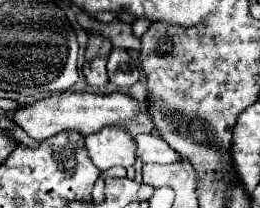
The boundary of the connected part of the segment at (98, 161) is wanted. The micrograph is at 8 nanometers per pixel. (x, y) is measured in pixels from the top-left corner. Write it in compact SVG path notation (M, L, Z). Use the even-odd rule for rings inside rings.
M107 126L101 132L85 136L85 148L99 170L109 170L113 166L131 168L135 164L133 136L121 126Z

